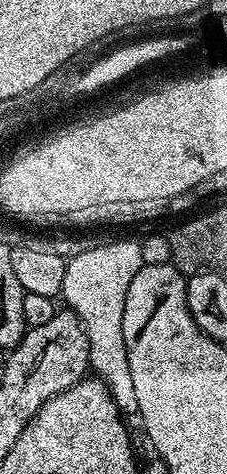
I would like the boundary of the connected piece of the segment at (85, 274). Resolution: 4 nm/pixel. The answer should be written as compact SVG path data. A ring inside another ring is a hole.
M135 241L96 243L80 255L67 260L64 285L60 294L65 308L71 309L86 329L90 344L90 369L97 380L108 387L118 412L125 415L138 412L136 387L128 367L128 351L124 347L124 295L136 271L143 267L140 244Z

